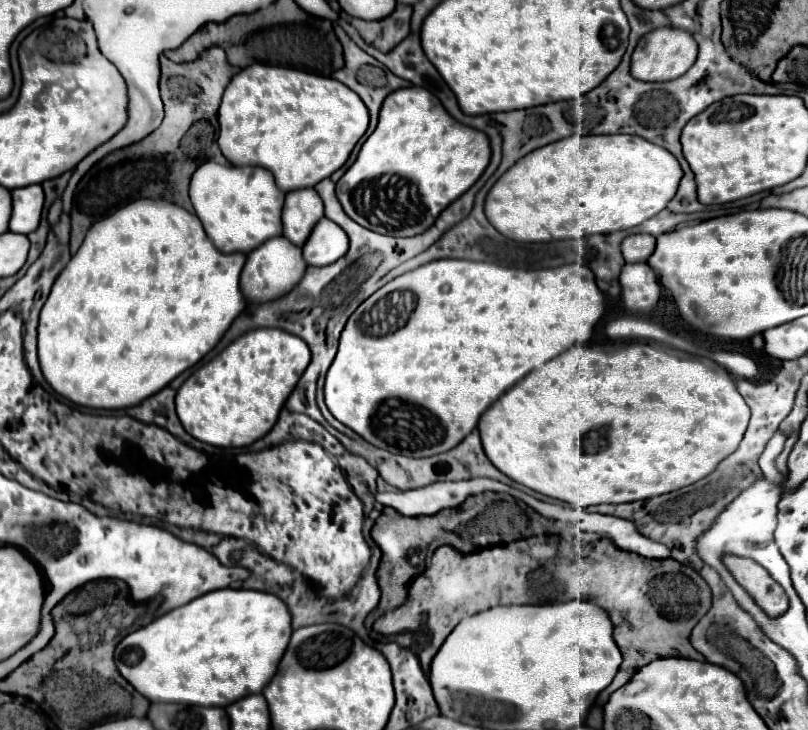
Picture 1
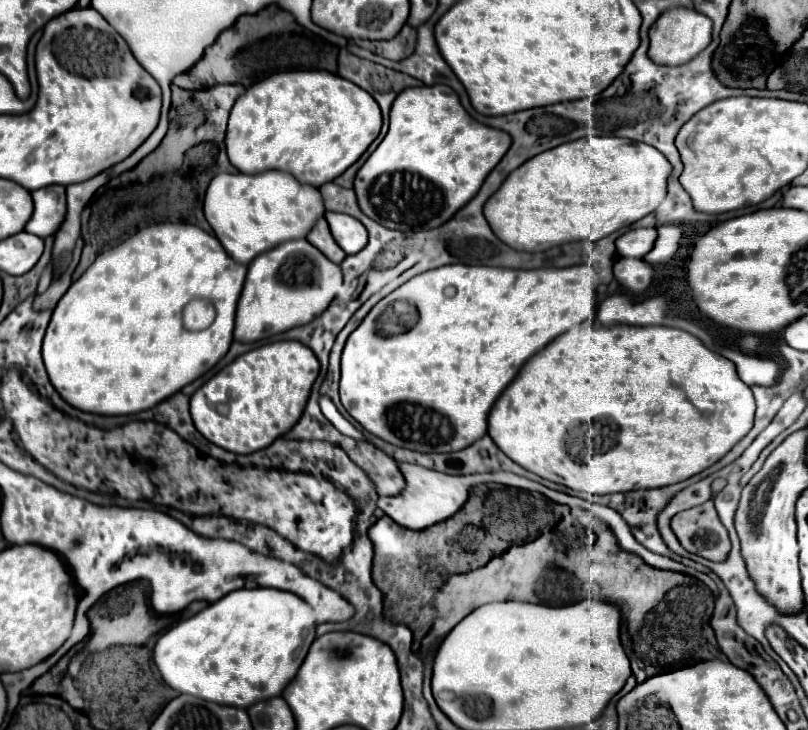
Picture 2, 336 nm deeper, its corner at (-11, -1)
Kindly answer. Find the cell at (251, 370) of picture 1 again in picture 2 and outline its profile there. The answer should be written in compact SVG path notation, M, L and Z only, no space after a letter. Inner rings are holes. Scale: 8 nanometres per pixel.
M298 341L262 345L234 359L190 397L192 421L210 443L232 453L254 453L300 419L318 371L316 355Z

